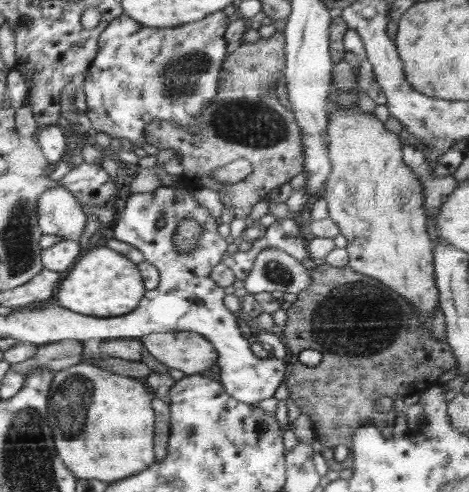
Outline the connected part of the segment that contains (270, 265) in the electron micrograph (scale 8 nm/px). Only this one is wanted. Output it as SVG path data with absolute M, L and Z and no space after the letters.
M265 248L244 282L251 295L277 291L298 295L311 285L311 276L309 270L287 252Z

